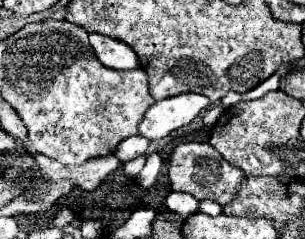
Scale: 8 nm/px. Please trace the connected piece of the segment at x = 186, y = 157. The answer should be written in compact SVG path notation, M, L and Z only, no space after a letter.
M190 141L190 143L178 145L172 151L170 167L168 167L168 179L170 179L172 191L190 193L198 201L210 199L210 201L216 201L220 205L226 205L232 199L232 195L236 193L236 187L242 183L240 179L244 179L244 173L238 167L224 161L222 155L214 147L210 147L208 143Z

